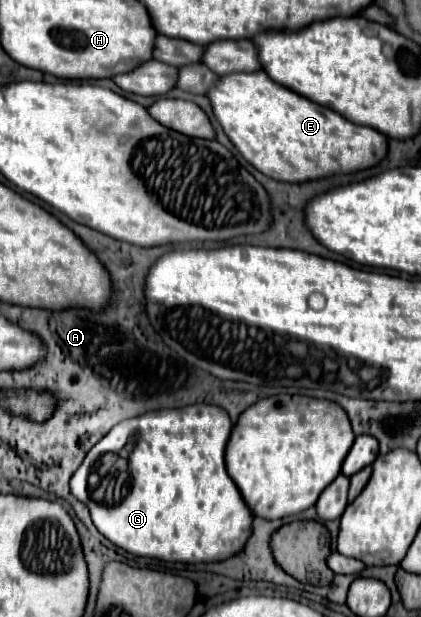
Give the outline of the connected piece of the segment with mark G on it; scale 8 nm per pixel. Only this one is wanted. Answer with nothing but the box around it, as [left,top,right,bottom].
[70,404,252,564]

